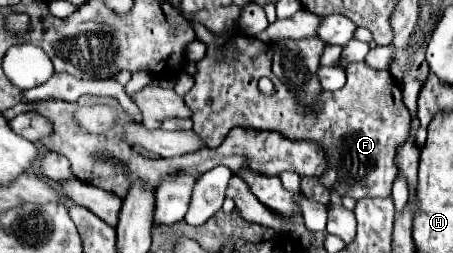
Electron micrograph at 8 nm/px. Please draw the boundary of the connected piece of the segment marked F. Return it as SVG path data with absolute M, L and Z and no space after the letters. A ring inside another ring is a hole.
M193 24L193 28L197 38L207 44L207 56L197 62L195 86L187 92L185 104L191 110L193 130L209 148L219 148L229 130L235 126L275 130L289 140L319 144L327 162L325 172L319 176L319 182L325 188L355 200L391 198L391 186L397 178L395 152L409 136L409 112L403 100L397 98L401 96L399 84L395 84L389 72L375 70L365 62L349 64L347 84L341 90L323 92L321 110L309 116L293 100L287 86L273 74L274 49L271 44L245 34L215 36L201 24ZM261 76L271 78L275 84L273 94L267 96L257 88L257 80Z

